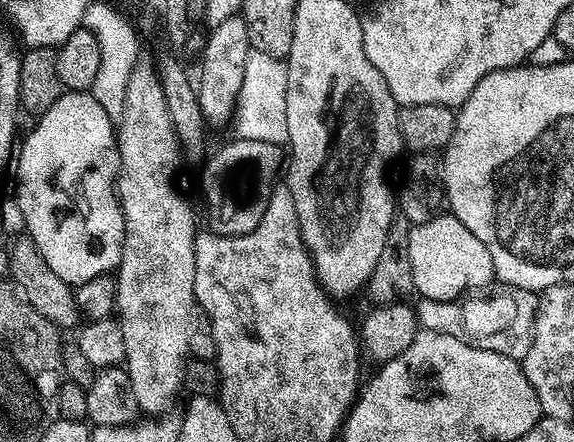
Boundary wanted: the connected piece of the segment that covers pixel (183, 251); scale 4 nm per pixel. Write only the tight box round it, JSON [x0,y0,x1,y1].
[114,62,198,417]

